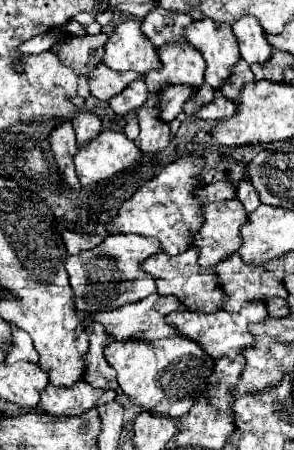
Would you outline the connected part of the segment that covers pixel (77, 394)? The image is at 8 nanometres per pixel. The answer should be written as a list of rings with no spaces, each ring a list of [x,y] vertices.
[[[76,382],[70,388],[48,384],[42,392],[40,408],[52,416],[80,416],[96,406],[102,392],[88,382]]]

